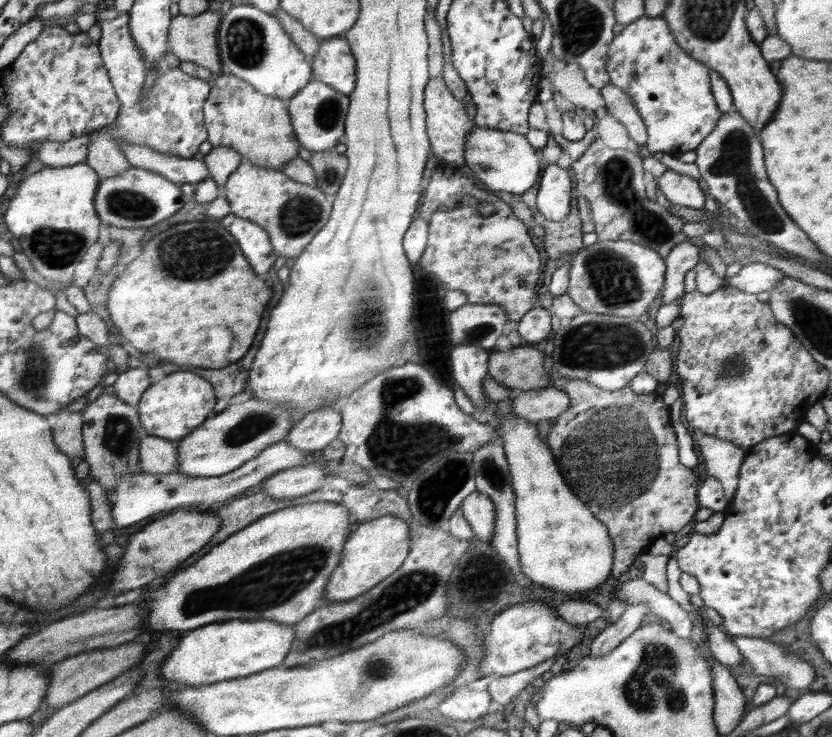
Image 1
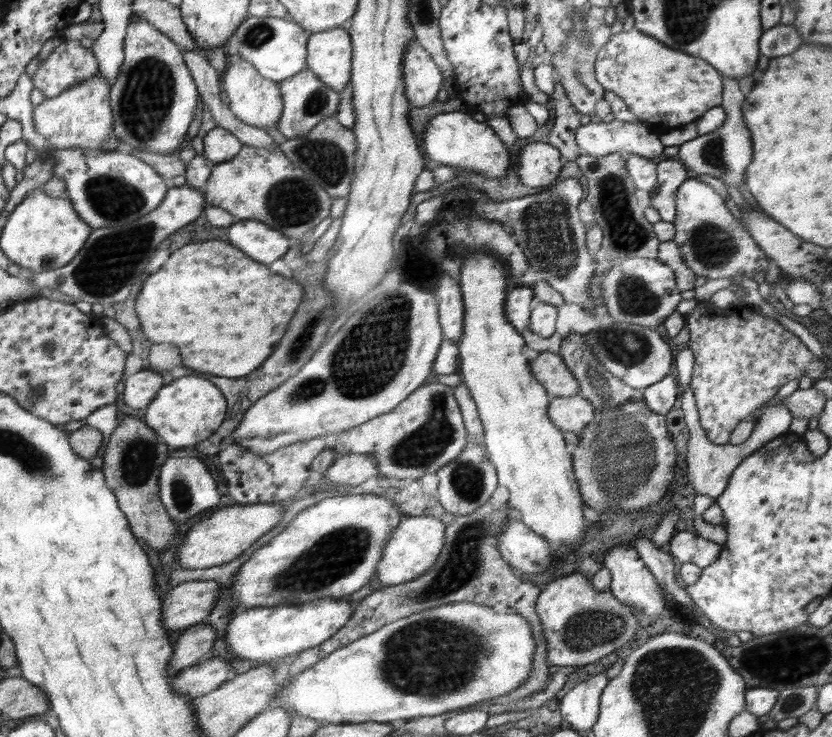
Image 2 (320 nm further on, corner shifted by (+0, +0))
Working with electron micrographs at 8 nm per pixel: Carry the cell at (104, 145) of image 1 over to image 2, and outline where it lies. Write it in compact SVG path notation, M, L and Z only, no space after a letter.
M100 71L92 79L86 79L70 87L62 94L45 99L33 107L32 120L37 133L42 134L56 149L91 148L103 146L113 137L113 112L111 111L110 87Z

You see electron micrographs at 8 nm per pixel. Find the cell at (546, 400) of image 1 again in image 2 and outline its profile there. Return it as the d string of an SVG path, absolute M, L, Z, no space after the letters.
M579 395L556 397L550 400L549 416L563 431L574 432L580 436L593 419L594 409L594 405Z

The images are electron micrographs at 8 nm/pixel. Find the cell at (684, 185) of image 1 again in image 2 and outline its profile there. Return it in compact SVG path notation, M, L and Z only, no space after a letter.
M694 177L686 179L678 187L675 194L675 205L676 214L672 224L675 226L676 233L673 240L677 241L681 246L686 264L698 276L703 276L710 280L722 278L733 279L737 274L742 272L740 276L743 278L753 279L757 270L767 272L768 258L766 254L758 247L756 241L750 236L743 223L730 213L724 199L710 185Z

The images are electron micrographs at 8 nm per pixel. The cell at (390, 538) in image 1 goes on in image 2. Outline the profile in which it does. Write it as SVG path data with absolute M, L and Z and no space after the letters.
M408 516L401 519L400 527L390 536L385 544L384 554L378 563L374 578L380 580L384 587L399 585L417 579L425 574L437 562L445 546L445 521L435 516Z

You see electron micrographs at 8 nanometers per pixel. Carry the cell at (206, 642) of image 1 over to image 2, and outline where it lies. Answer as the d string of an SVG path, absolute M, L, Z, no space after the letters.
M346 598L318 599L301 605L280 605L240 609L228 623L225 636L228 650L239 659L256 664L290 660L298 653L322 644L341 630L353 615Z

